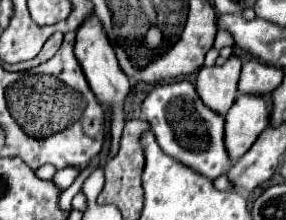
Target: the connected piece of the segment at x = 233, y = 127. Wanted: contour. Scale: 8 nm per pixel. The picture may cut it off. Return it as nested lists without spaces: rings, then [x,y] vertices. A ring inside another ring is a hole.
[[[241,94],[225,114],[225,146],[233,160],[241,158],[269,126],[269,98]]]

